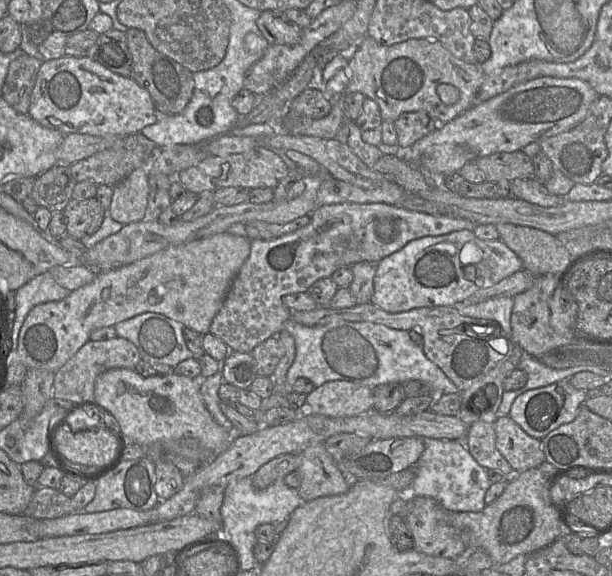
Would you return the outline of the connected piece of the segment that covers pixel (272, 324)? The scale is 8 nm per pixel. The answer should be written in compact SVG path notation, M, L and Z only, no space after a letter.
M338 203L317 206L310 218L306 226L291 234L274 240L250 240L250 254L232 281L223 305L209 328L209 333L222 339L232 351L251 353L258 344L282 330L291 312L283 303L285 295L306 292L315 281L330 277L339 268L351 267L358 262L377 263L412 240L460 230L473 230L476 225L481 225L464 218L434 216L384 203Z

